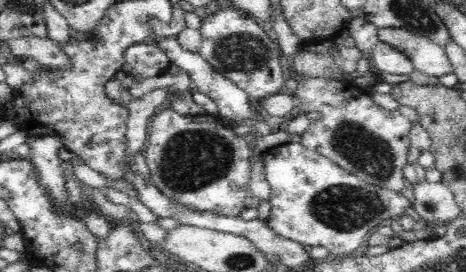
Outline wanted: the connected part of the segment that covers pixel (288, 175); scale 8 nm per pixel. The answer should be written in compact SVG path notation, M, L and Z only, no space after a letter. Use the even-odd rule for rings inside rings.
M301 143L276 144L262 155L265 180L271 185L271 213L267 223L275 233L302 245L324 246L333 256L347 256L363 244L369 230L388 218L410 212L410 200L401 193L376 187L339 167L318 152L305 148Z

